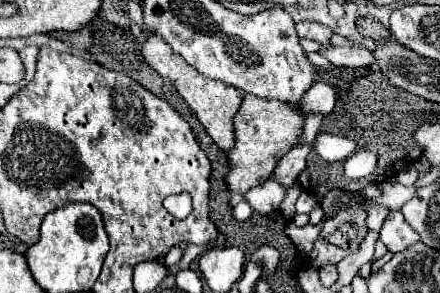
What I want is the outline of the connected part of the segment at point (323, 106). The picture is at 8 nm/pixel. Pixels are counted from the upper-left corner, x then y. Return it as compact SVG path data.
M314 83L302 97L300 105L298 105L300 113L304 117L312 115L312 113L320 113L320 115L328 115L334 109L334 89L330 83Z

